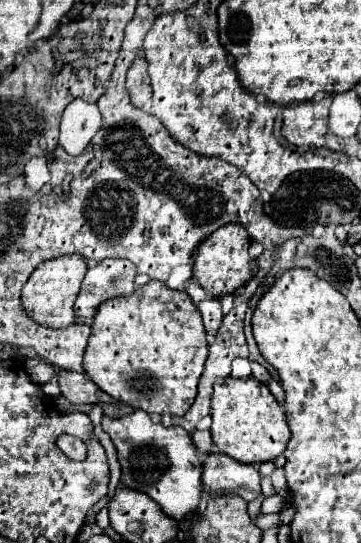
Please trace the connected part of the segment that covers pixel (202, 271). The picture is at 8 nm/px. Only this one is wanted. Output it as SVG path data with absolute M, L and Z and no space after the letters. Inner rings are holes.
M226 224L218 228L198 246L192 266L194 280L206 290L208 296L222 298L226 294L232 294L236 288L250 282L258 272L258 266L248 256L248 248L250 248L250 236L240 224Z

